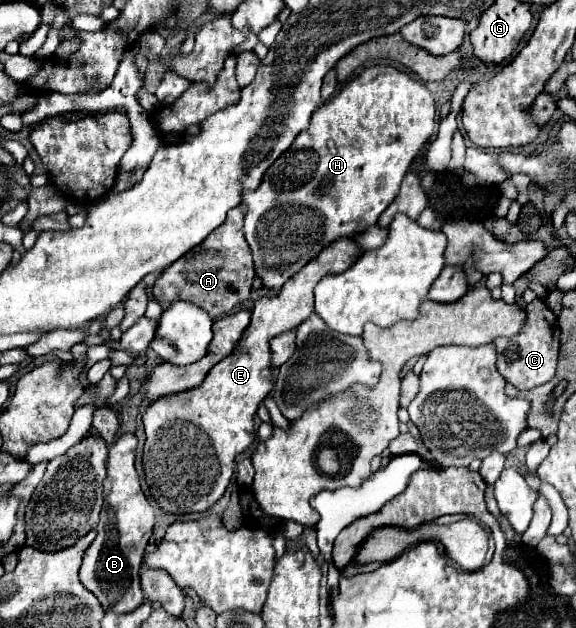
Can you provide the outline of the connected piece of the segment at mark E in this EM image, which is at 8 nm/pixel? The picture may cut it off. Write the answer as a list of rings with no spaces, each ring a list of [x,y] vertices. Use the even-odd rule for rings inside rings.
[[[339,239],[327,249],[323,249],[313,261],[309,261],[299,273],[295,273],[277,295],[265,295],[255,301],[251,323],[241,335],[241,343],[233,349],[231,355],[221,359],[205,377],[205,381],[195,387],[175,395],[167,395],[151,403],[143,413],[143,427],[145,427],[145,447],[143,447],[143,471],[145,481],[153,499],[157,501],[159,509],[173,515],[187,515],[187,513],[201,513],[215,505],[235,471],[235,457],[243,453],[255,439],[255,411],[259,403],[269,395],[273,389],[271,383],[271,361],[269,361],[269,341],[285,331],[295,329],[301,321],[305,321],[313,313],[313,289],[315,285],[329,273],[343,273],[347,267],[353,265],[355,257],[359,255],[361,247],[351,243],[349,239]]]

